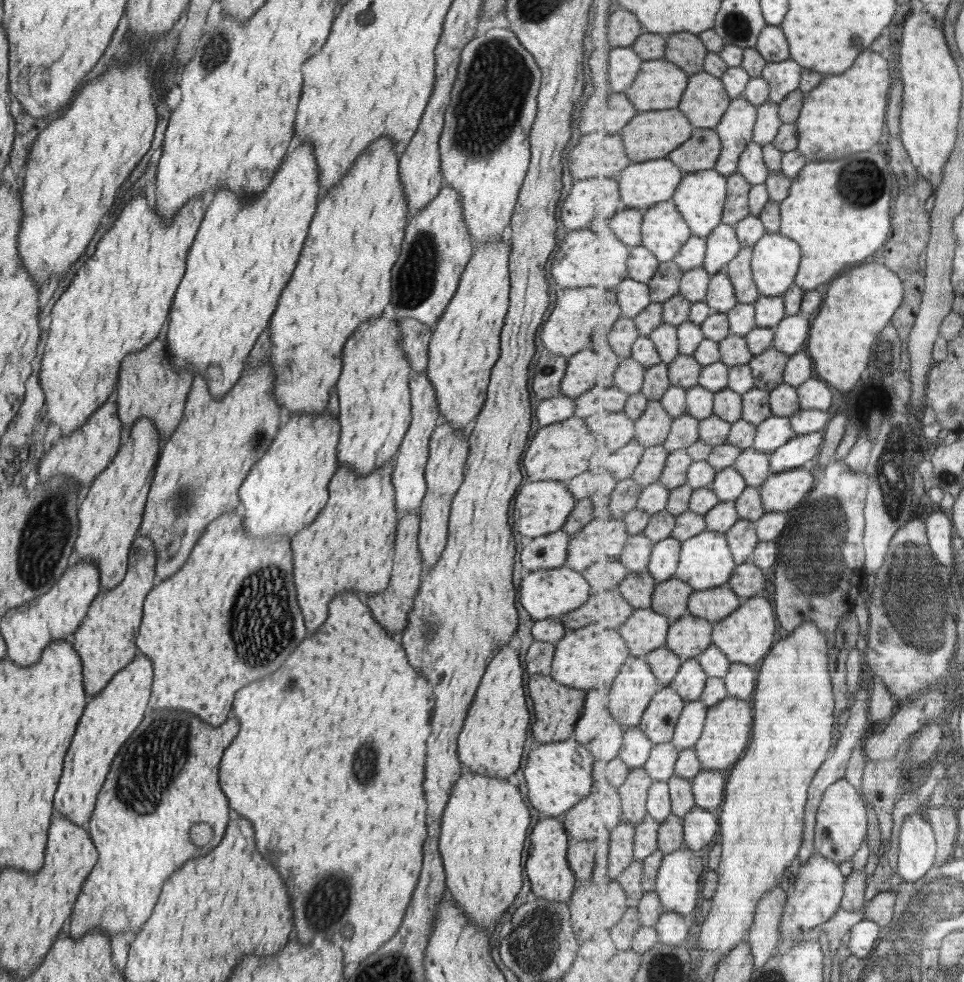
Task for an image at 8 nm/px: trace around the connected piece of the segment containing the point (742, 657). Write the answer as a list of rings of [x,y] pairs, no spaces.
[[[758,595],[747,600],[732,616],[715,623],[715,644],[718,645],[734,663],[744,663],[759,667],[771,654],[778,642],[779,614],[774,604]]]

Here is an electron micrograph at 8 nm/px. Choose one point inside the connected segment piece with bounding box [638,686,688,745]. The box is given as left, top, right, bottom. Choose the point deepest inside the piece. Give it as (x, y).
(660, 723)

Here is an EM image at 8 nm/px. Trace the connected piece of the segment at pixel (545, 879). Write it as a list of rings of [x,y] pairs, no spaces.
[[[546,818],[534,826],[530,834],[530,848],[526,860],[526,876],[530,879],[531,891],[537,898],[548,901],[568,902],[573,890],[578,886],[574,873],[567,861],[569,837],[562,820]]]

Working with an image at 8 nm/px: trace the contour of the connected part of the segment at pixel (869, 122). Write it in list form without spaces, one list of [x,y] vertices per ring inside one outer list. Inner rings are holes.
[[[866,50],[852,69],[844,74],[829,74],[826,80],[813,91],[807,92],[802,116],[798,120],[801,145],[799,149],[811,162],[840,161],[856,152],[866,152],[878,146],[888,128],[888,108],[894,86],[892,63],[886,56],[874,50]]]

